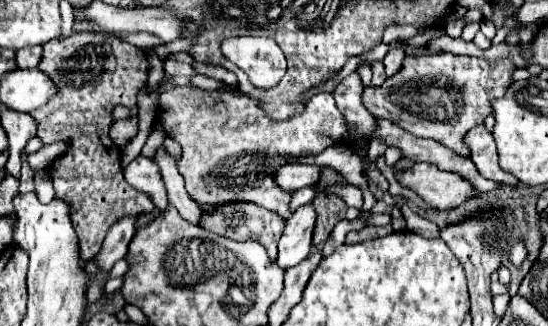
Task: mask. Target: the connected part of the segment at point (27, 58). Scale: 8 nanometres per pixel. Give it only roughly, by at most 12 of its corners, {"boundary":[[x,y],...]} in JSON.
{"boundary":[[26,47],[16,51],[20,69],[38,67],[42,47]]}

